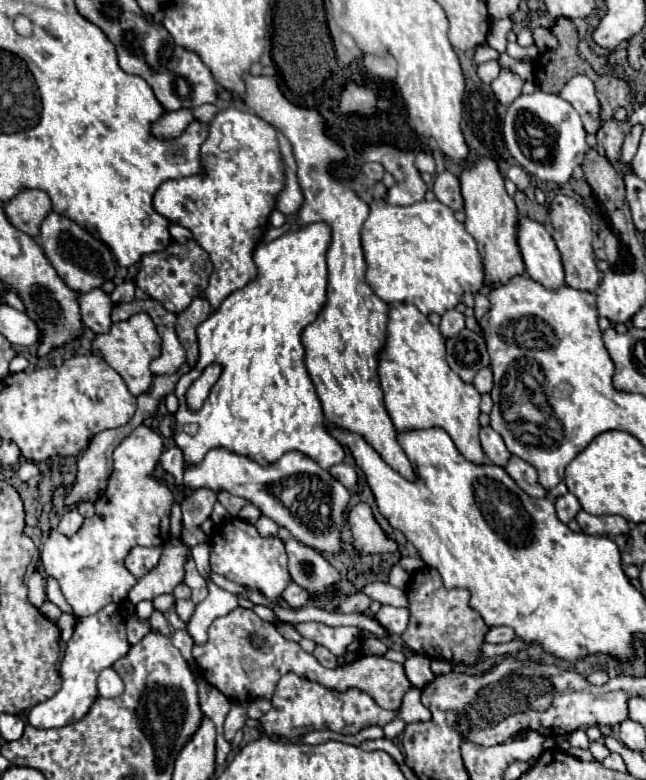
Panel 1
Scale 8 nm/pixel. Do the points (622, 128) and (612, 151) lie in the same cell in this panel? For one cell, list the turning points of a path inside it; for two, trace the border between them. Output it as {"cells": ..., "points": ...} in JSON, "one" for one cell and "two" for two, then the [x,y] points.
{"cells":"one","points":[[616,140]]}

